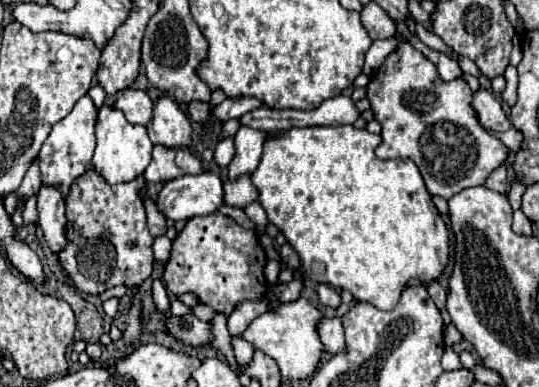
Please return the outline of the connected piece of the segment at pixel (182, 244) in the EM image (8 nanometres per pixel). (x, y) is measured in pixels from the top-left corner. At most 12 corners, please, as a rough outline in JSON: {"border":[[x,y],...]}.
{"border":[[211,213],[177,235],[163,285],[229,317],[267,295],[253,231]]}

